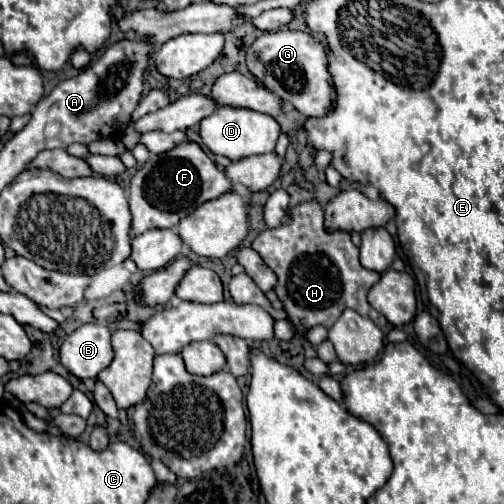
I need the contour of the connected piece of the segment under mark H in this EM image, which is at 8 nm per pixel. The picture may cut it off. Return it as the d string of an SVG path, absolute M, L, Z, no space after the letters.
M318 200L296 204L290 210L290 218L292 222L288 226L262 230L254 238L252 250L256 250L266 266L276 272L276 294L280 300L286 300L284 308L294 330L302 334L316 324L330 328L344 308L354 308L362 316L372 318L372 322L382 328L386 324L386 318L366 300L368 290L380 280L380 274L362 268L358 260L358 248L354 246L350 232L326 232L324 208Z

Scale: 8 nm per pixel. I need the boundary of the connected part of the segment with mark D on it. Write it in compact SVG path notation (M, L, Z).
M218 106L210 116L206 116L200 122L200 136L204 146L208 146L212 154L220 154L230 160L240 160L246 156L272 152L276 146L278 134L280 134L280 124L276 122L276 118L268 114L260 114L256 110L248 110L248 108Z

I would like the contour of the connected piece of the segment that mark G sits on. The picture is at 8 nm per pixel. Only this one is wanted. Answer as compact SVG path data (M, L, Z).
M282 28L278 32L264 32L246 52L248 70L282 100L294 104L294 108L310 118L326 116L336 102L332 74L328 70L326 48L318 38L308 32L296 32Z

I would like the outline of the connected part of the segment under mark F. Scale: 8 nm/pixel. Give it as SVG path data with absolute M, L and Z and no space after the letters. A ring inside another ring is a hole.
M184 140L164 154L150 154L148 162L134 174L130 184L128 202L132 212L132 236L150 228L172 228L200 204L218 198L228 190L232 190L232 182L216 168L198 142Z

